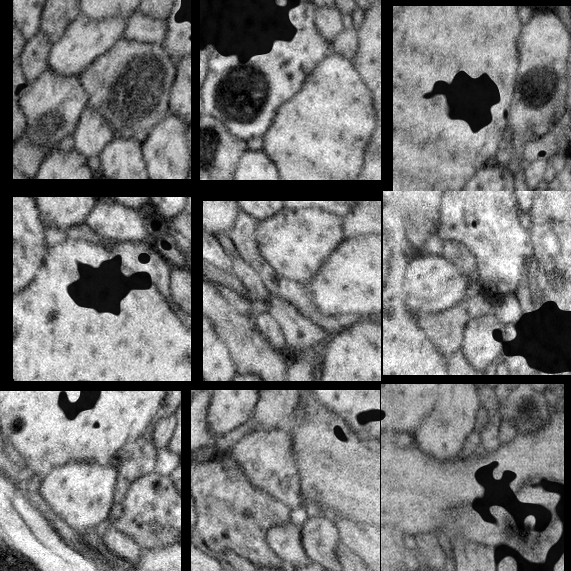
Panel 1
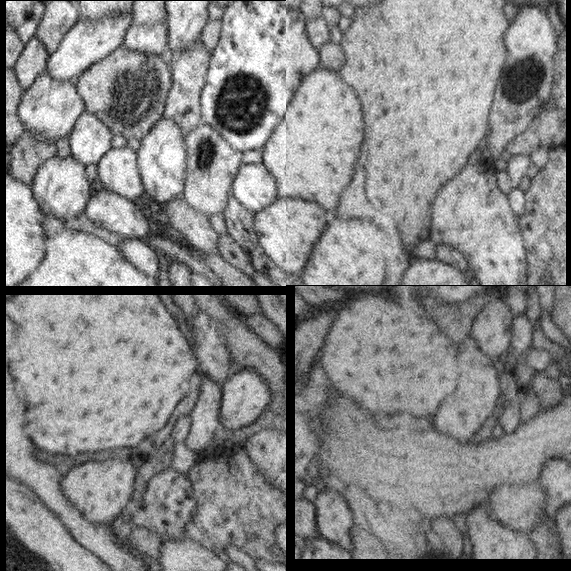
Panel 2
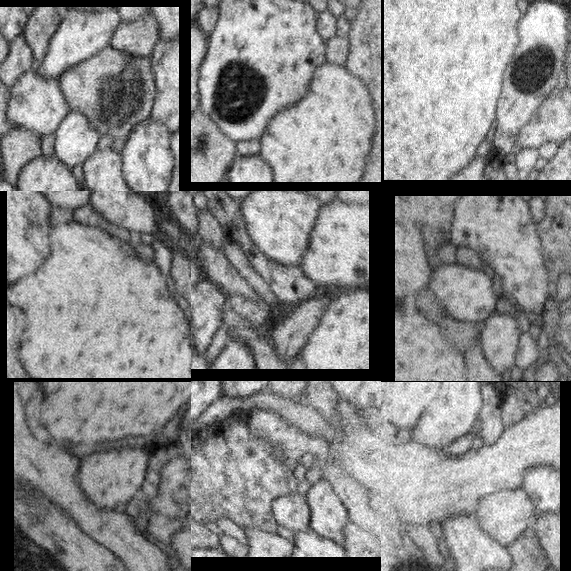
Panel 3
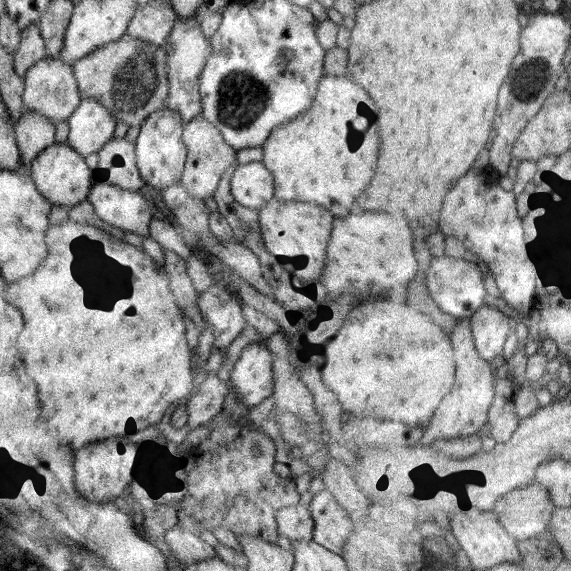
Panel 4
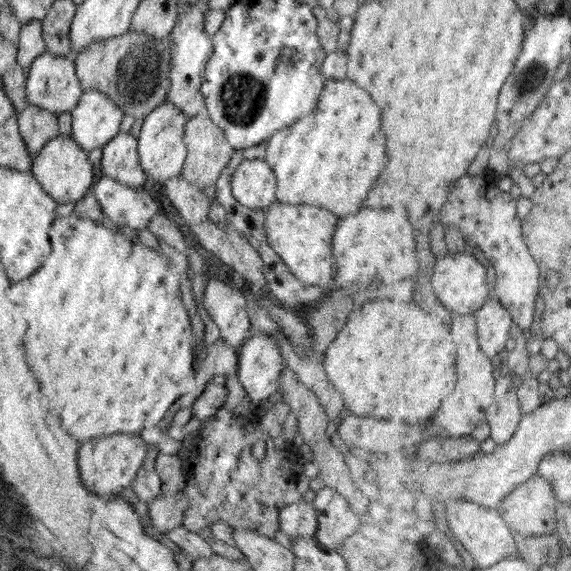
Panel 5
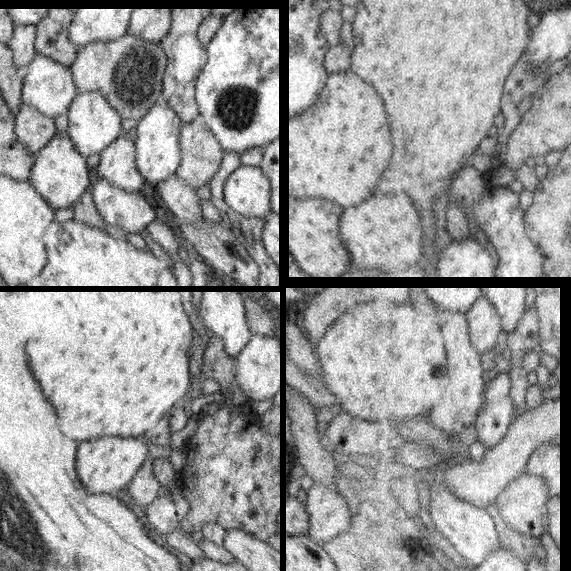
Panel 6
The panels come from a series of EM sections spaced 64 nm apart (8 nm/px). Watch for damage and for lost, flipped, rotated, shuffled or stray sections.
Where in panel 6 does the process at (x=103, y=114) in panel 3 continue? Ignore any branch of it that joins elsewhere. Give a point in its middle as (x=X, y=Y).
(x=130, y=73)

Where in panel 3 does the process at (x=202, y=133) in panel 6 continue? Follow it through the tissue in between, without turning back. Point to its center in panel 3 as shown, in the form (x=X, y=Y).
(x=210, y=154)

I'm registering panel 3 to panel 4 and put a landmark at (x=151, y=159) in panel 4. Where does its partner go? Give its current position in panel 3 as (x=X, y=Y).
(x=140, y=165)

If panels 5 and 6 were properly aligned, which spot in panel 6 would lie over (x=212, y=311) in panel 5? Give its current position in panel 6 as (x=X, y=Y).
(x=206, y=317)

